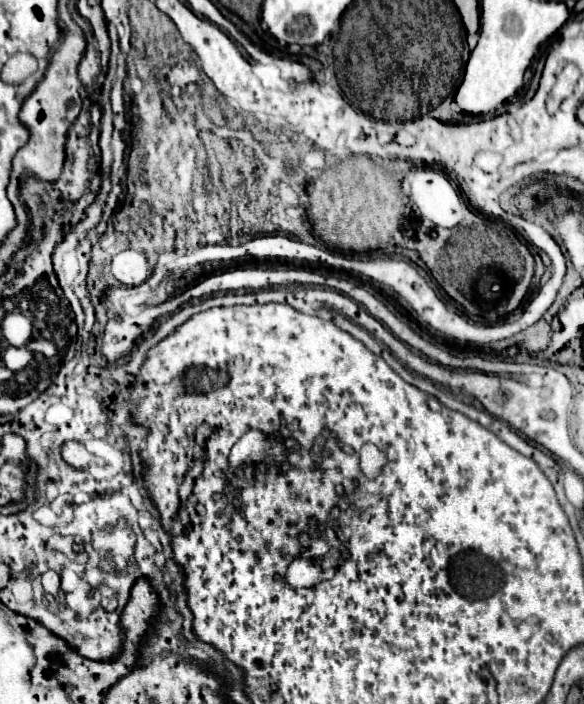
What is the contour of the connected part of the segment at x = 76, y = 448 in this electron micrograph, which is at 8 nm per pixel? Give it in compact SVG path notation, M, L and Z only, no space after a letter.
M66 442L62 448L62 458L74 468L88 468L88 464L96 462L96 458L80 444L80 442Z

